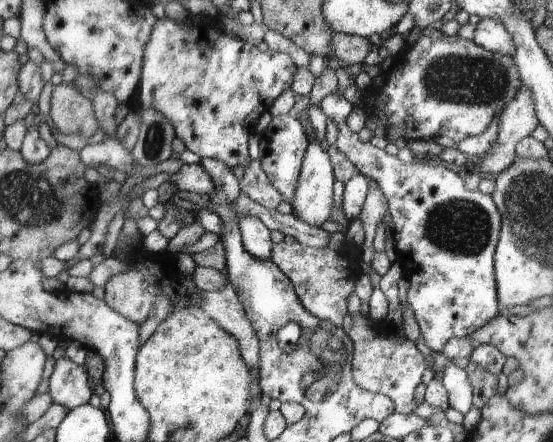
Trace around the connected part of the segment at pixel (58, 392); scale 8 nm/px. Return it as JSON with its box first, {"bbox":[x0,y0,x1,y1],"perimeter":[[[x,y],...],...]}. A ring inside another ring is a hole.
{"bbox":[47,358,93,410],"perimeter":[[[69,358],[56,360],[53,373],[47,382],[47,392],[51,395],[53,403],[63,405],[69,410],[87,404],[93,396],[85,367],[75,364]]]}

